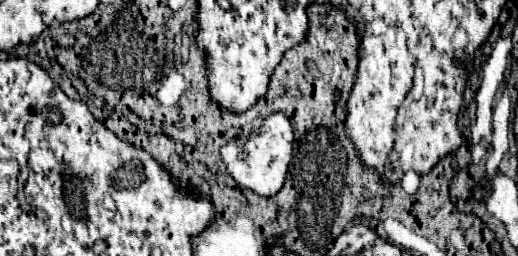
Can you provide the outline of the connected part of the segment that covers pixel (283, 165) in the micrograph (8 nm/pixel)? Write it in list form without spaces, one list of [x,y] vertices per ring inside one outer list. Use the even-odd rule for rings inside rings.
[[[276,113],[276,115],[264,119],[261,125],[257,125],[252,129],[248,141],[244,146],[245,148],[239,153],[239,155],[245,153],[247,155],[246,158],[239,158],[236,151],[229,152],[229,149],[223,149],[223,147],[221,155],[224,155],[223,159],[228,173],[240,185],[252,189],[258,195],[272,197],[284,185],[284,177],[286,177],[288,165],[292,161],[292,143],[294,143],[294,127],[292,127],[290,119],[284,113]]]

